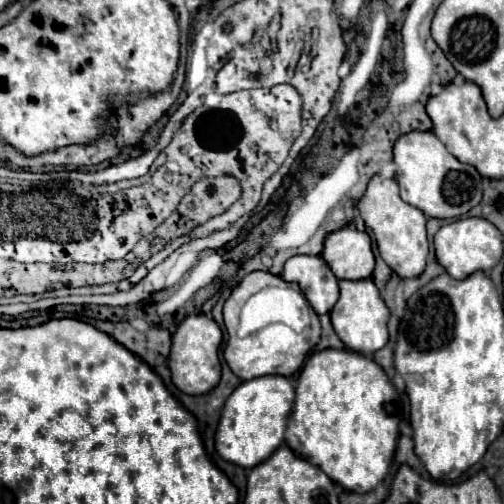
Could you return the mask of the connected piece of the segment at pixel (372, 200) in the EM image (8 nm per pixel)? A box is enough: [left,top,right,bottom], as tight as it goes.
[357,175,429,277]

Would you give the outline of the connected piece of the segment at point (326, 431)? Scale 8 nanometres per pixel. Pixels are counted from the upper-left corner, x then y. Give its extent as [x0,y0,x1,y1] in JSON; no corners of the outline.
[285,349,399,493]

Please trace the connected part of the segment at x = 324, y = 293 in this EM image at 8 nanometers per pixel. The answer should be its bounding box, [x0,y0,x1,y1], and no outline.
[281,255,339,313]

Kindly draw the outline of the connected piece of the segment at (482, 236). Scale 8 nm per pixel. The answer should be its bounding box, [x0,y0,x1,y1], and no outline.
[433,217,503,279]

